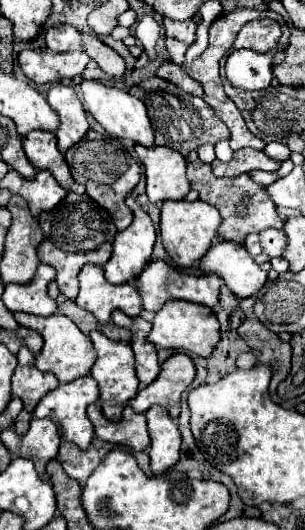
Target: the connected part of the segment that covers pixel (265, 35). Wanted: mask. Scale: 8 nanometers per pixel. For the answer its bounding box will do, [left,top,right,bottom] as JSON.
[232,18,281,53]

